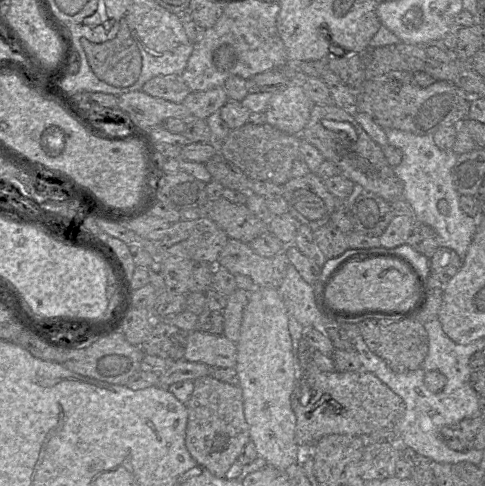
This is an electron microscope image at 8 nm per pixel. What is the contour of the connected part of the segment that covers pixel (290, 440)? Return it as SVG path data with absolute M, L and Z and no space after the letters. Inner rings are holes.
M255 287L243 311L234 368L243 393L243 413L250 441L254 443L258 457L279 470L298 462L299 448L294 439L296 417L291 408L297 359L293 355L288 323L289 315L277 289Z

